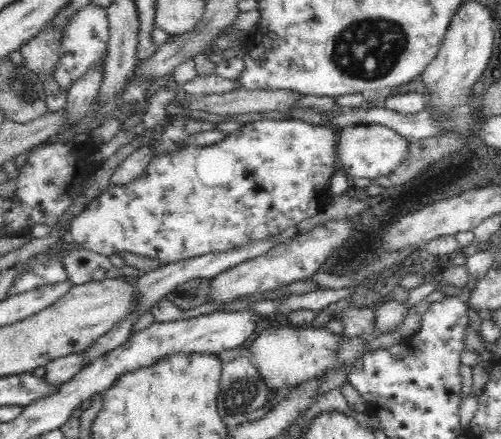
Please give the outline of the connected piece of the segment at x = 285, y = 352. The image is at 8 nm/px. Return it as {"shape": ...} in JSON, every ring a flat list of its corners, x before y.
{"shape":[[264,323,264,329,258,332,253,344,244,353,257,367,261,379,273,393,279,389,299,385,315,376,323,376,327,370,337,366,338,348,342,346,344,337,346,336,335,335,324,327,320,329,312,326,275,328,269,325,269,328,265,328]]}

